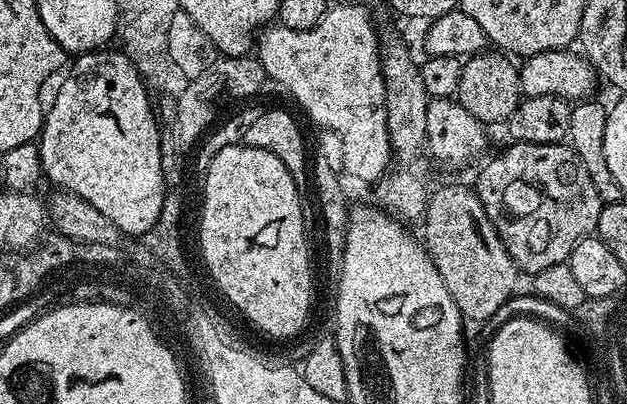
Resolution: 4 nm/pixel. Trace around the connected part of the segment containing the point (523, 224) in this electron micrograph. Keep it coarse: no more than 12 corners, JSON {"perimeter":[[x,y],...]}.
{"perimeter":[[568,142],[513,143],[477,202],[518,272],[564,263],[602,201]]}

